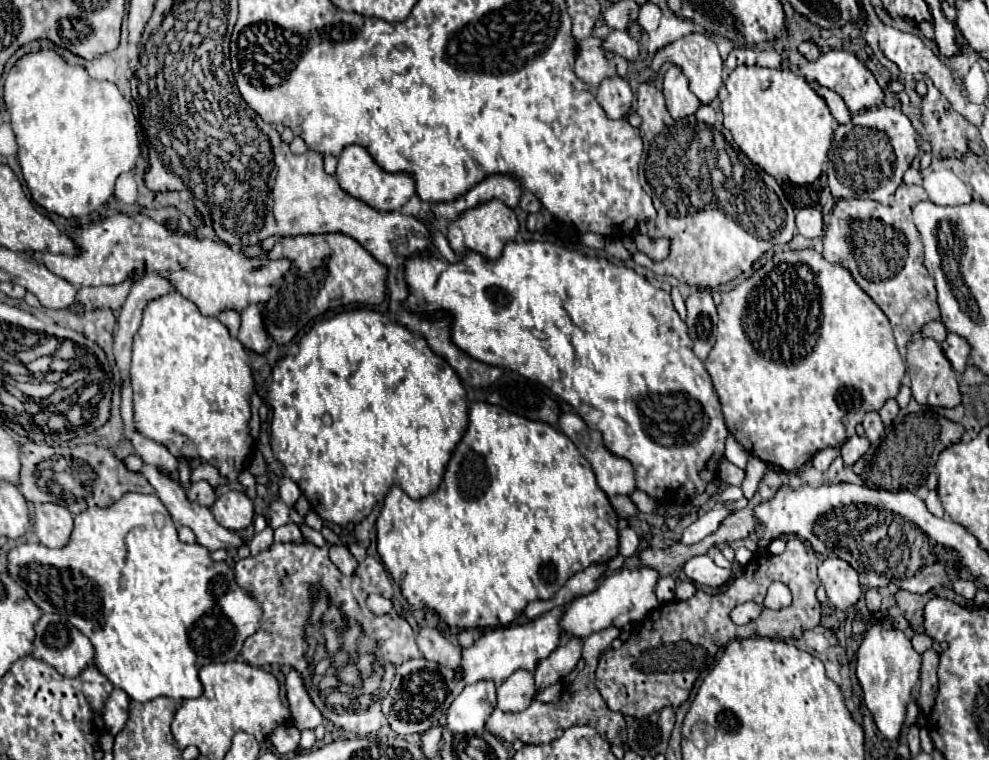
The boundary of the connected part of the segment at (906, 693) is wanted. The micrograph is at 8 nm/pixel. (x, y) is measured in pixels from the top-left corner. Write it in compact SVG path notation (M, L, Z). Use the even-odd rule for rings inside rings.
M872 625L858 649L856 675L864 691L864 703L870 709L876 727L888 739L898 739L906 719L906 705L920 677L920 655L912 649L910 639L892 627Z

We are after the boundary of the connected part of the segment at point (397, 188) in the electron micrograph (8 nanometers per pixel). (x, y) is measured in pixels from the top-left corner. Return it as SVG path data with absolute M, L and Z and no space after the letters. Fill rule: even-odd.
M348 145L342 151L342 155L338 157L336 179L350 197L364 201L366 205L378 211L400 211L408 203L408 199L416 193L416 183L410 173L386 173L360 145Z

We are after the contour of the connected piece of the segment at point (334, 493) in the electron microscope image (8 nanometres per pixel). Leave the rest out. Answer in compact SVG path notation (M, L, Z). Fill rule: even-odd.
M354 309L344 311L332 319L318 321L310 333L306 333L300 341L300 351L296 355L282 357L274 367L272 373L266 379L266 401L272 407L272 423L270 423L270 443L274 457L284 469L284 475L290 477L304 493L304 497L310 501L310 507L324 519L336 525L348 525L348 523L360 523L370 515L374 505L382 503L388 489L392 485L398 485L408 497L422 499L438 489L442 483L446 465L452 457L452 451L456 449L458 441L462 439L466 427L468 427L468 403L466 403L466 389L462 387L458 375L454 369L446 363L446 359L432 353L432 349L424 341L424 353L422 353L422 335L408 331L404 325L390 321L386 315L370 309Z

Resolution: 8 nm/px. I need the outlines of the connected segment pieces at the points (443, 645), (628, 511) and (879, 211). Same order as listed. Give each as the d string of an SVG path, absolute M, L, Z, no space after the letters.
M422 627L418 631L416 643L428 661L434 661L448 669L454 669L454 673L458 673L458 677L462 677L462 673L458 669L460 657L462 657L460 645L452 645L438 629L430 629L430 627Z
M617 495L612 497L610 502L618 517L621 519L628 519L634 515L637 516L639 514L639 510L630 500L628 495Z
M905 184L896 190L893 206L866 199L838 199L824 233L824 259L846 267L884 311L898 347L906 347L928 321L940 319L934 279L922 263L922 243L912 216L914 205L927 199L922 187Z

